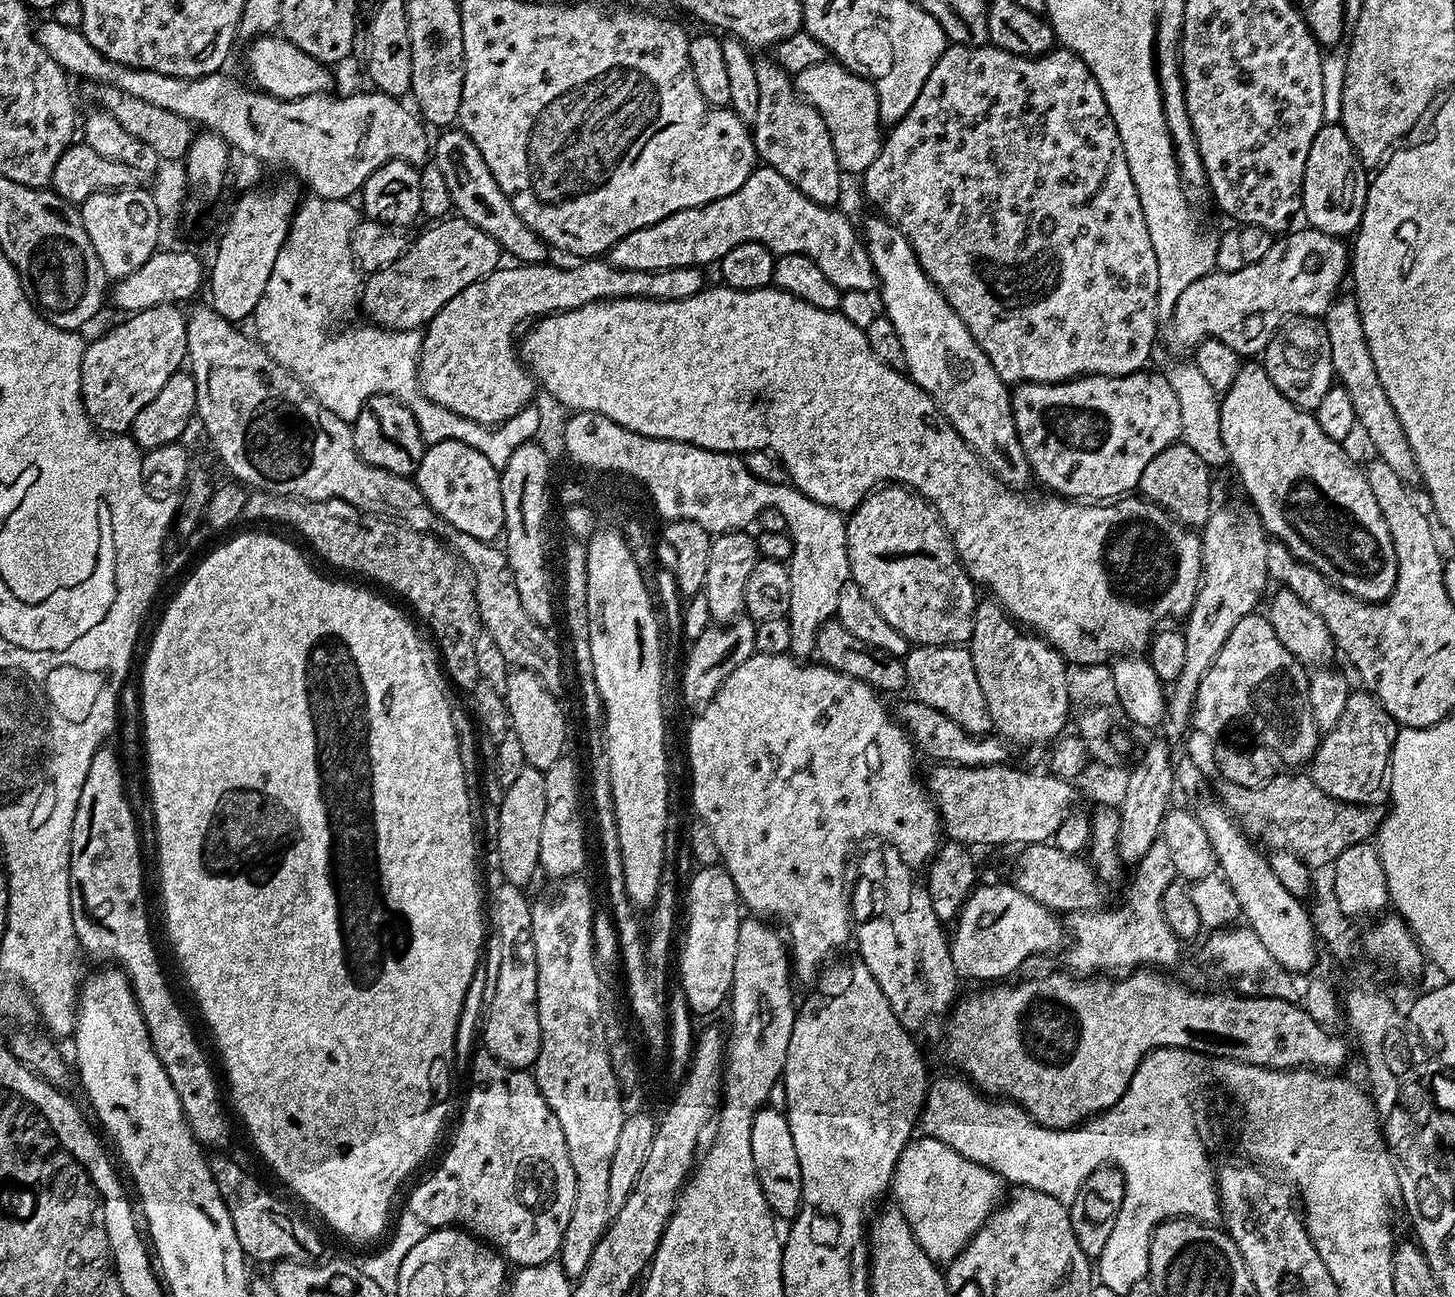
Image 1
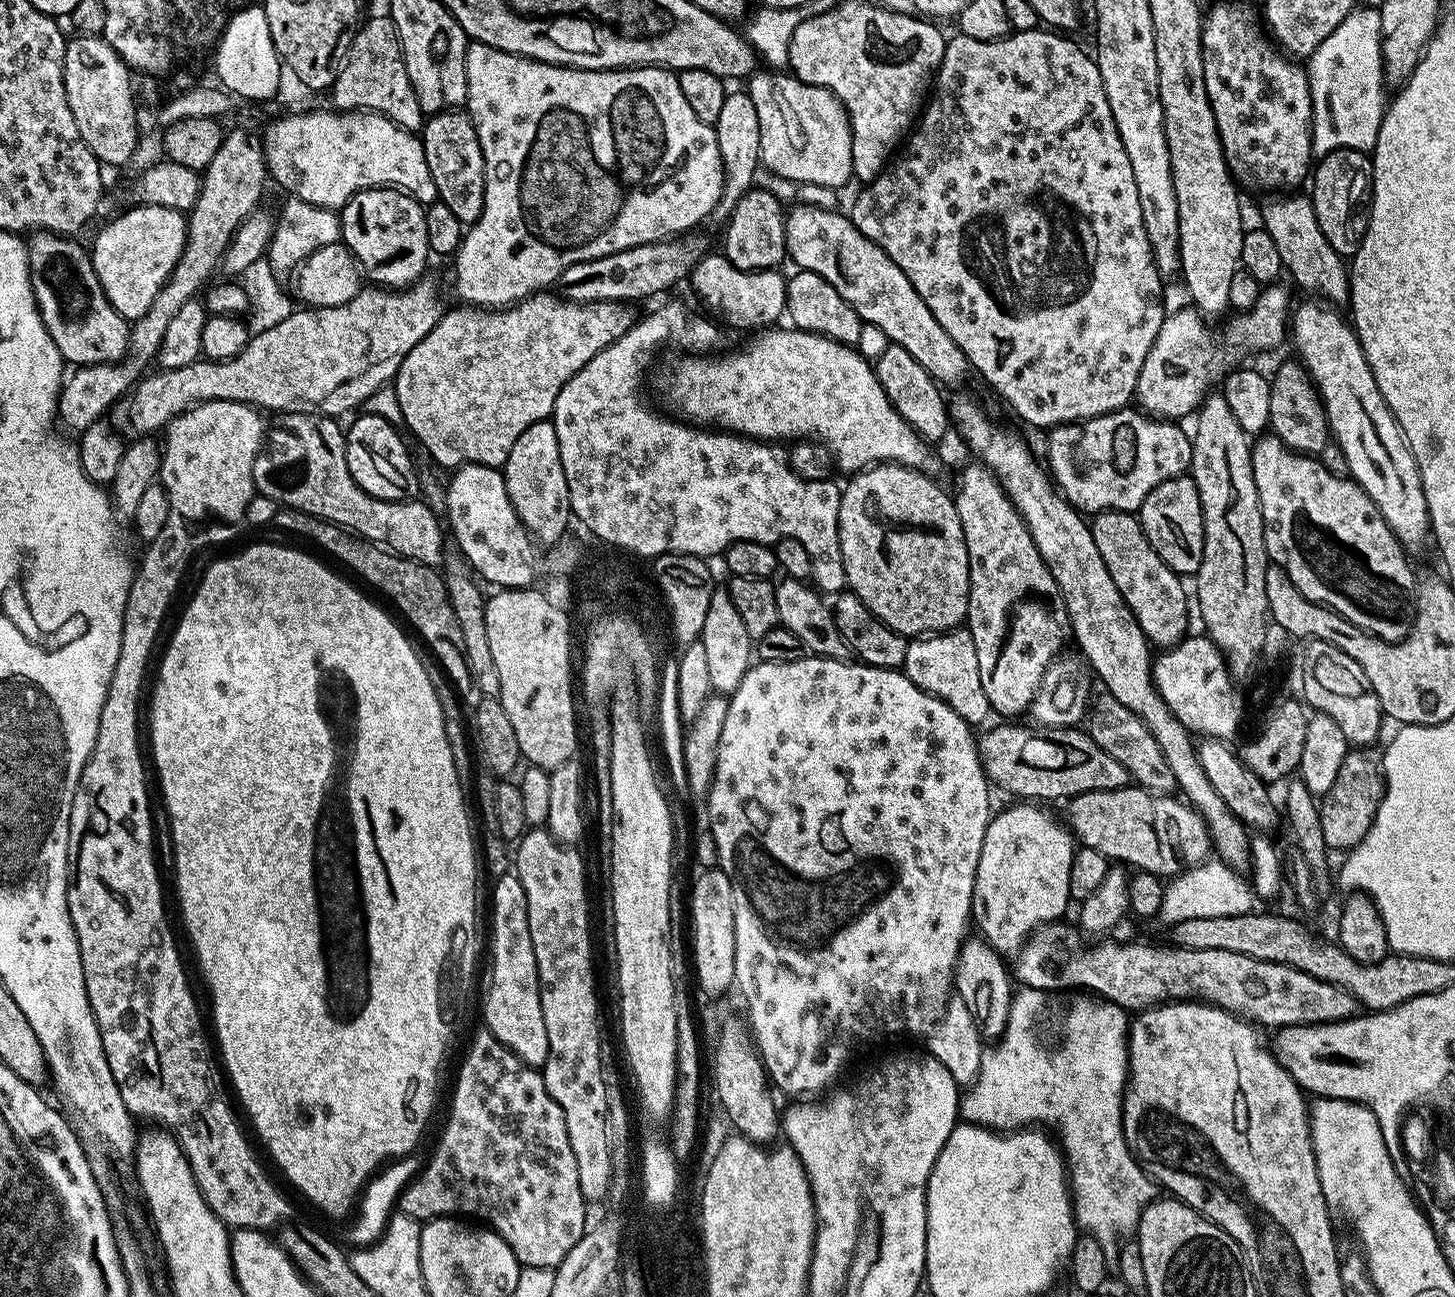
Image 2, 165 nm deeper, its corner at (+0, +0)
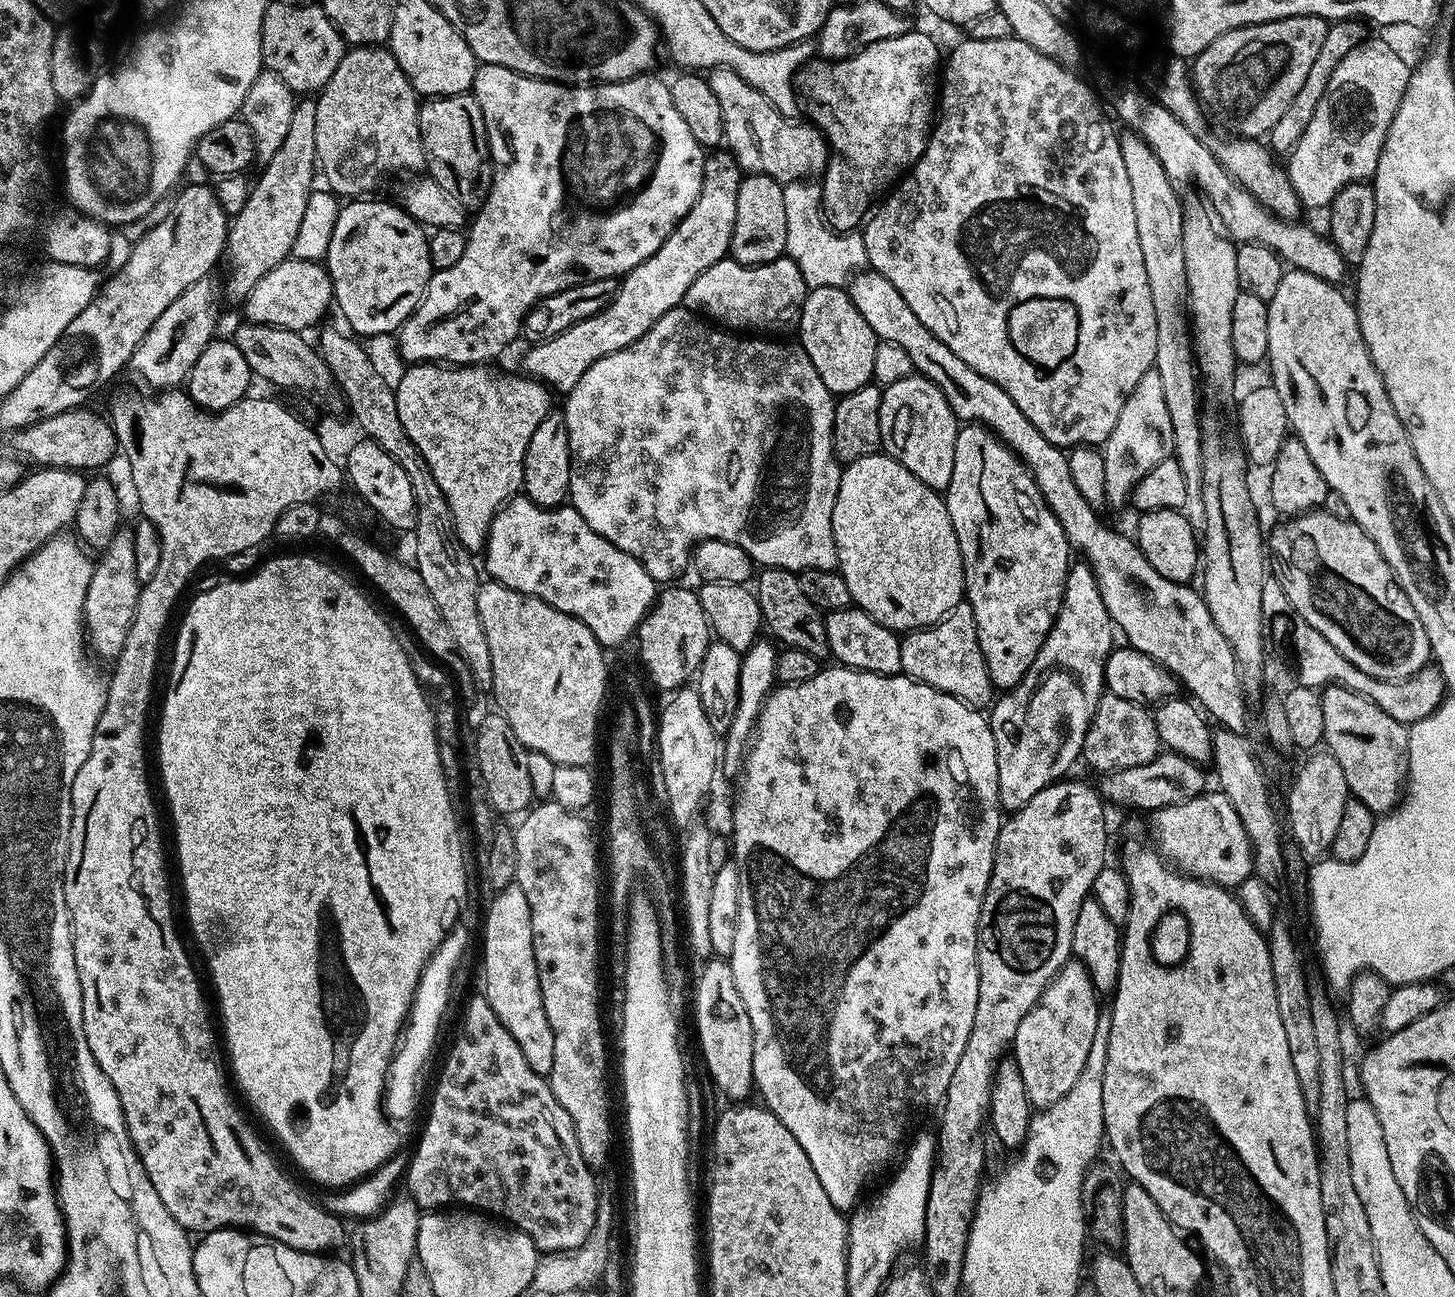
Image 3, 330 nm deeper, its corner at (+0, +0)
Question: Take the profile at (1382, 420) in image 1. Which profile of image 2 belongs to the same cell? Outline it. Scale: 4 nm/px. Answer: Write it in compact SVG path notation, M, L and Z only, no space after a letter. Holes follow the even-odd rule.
M1288 194L1285 200L1272 200L1268 205L1265 206L1264 209L1260 212L1260 220L1259 223L1265 228L1265 230L1270 234L1270 238L1274 238L1274 246L1278 246L1278 254L1282 258L1282 262L1284 263L1284 272L1287 275L1292 275L1294 279L1296 279L1296 284L1300 288L1305 288L1308 292L1317 292L1319 299L1321 301L1327 302L1332 306L1341 306L1340 304L1347 305L1349 303L1351 294L1352 294L1352 285L1350 283L1350 268L1346 263L1345 257L1338 255L1338 253L1334 250L1334 246L1330 246L1330 242L1326 242L1326 234L1322 234L1322 226L1318 226L1318 218L1314 214L1314 206L1312 205L1311 199L1307 195L1304 196L1292 196L1296 194Z

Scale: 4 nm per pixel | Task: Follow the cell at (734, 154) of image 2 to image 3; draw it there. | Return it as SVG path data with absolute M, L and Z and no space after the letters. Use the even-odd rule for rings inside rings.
M716 150L705 159L704 173L702 174L702 190L698 194L698 198L694 202L694 206L690 206L690 210L678 222L678 226L674 226L672 233L666 238L666 242L662 242L662 246L658 250L654 250L654 254L650 254L650 258L646 258L638 266L634 266L629 272L625 272L619 281L617 290L612 296L611 302L602 309L598 314L594 314L590 318L586 318L582 322L578 322L574 326L570 326L566 330L562 330L562 334L558 334L549 340L542 340L531 345L532 349L524 356L524 368L529 377L533 380L539 380L541 384L549 389L557 388L560 394L567 394L571 388L578 386L578 378L582 378L582 374L586 374L586 370L590 370L590 366L594 366L594 362L598 362L598 358L606 358L606 354L614 354L618 350L622 350L626 346L630 346L634 342L638 342L638 338L642 338L642 334L646 334L646 330L650 330L650 326L654 326L654 322L658 322L658 318L662 318L662 314L666 314L672 308L678 308L683 305L686 290L690 290L690 282L694 282L694 278L698 278L698 274L702 274L702 270L710 270L710 266L714 266L714 262L725 259L729 255L732 247L732 235L734 234L734 218L738 214L738 186L742 179L742 169L737 162L736 157L728 150Z

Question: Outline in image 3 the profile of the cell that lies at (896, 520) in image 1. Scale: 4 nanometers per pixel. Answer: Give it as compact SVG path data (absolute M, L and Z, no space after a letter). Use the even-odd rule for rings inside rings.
M877 454L843 465L832 533L838 571L850 590L852 604L892 632L907 634L918 628L931 628L965 599L962 554L945 497L937 489L918 482L893 456Z

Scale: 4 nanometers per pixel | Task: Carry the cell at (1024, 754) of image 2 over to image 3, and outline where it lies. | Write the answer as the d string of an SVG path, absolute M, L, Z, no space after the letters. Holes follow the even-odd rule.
M1164 750L1146 766L1130 766L1126 770L1107 773L1101 779L1104 781L1098 784L1098 791L1109 805L1121 804L1124 808L1137 808L1140 812L1151 814L1159 808L1181 804L1201 795L1206 788L1204 771L1201 765L1188 760L1185 756Z

